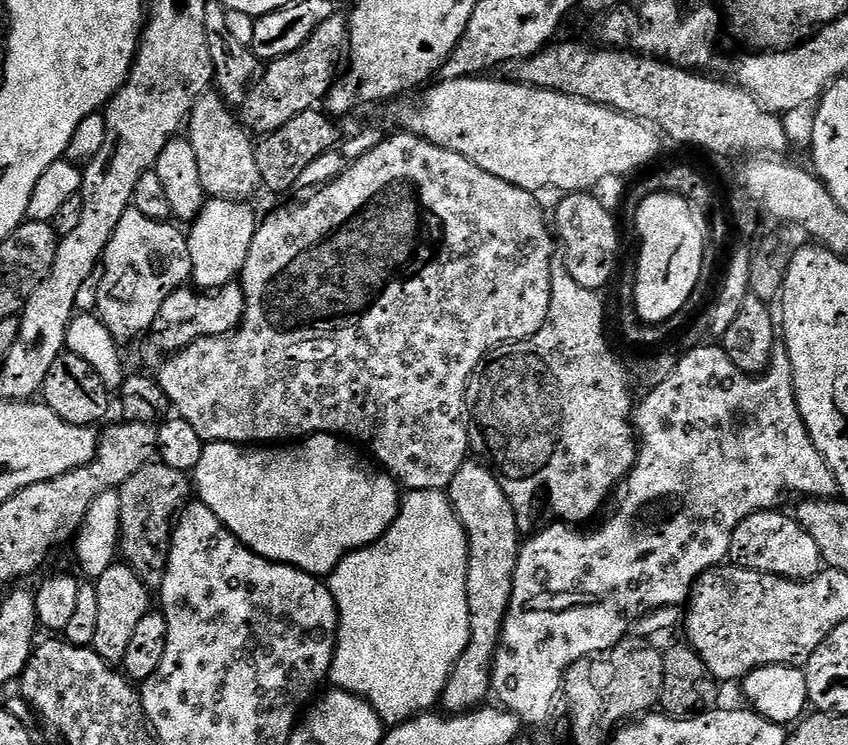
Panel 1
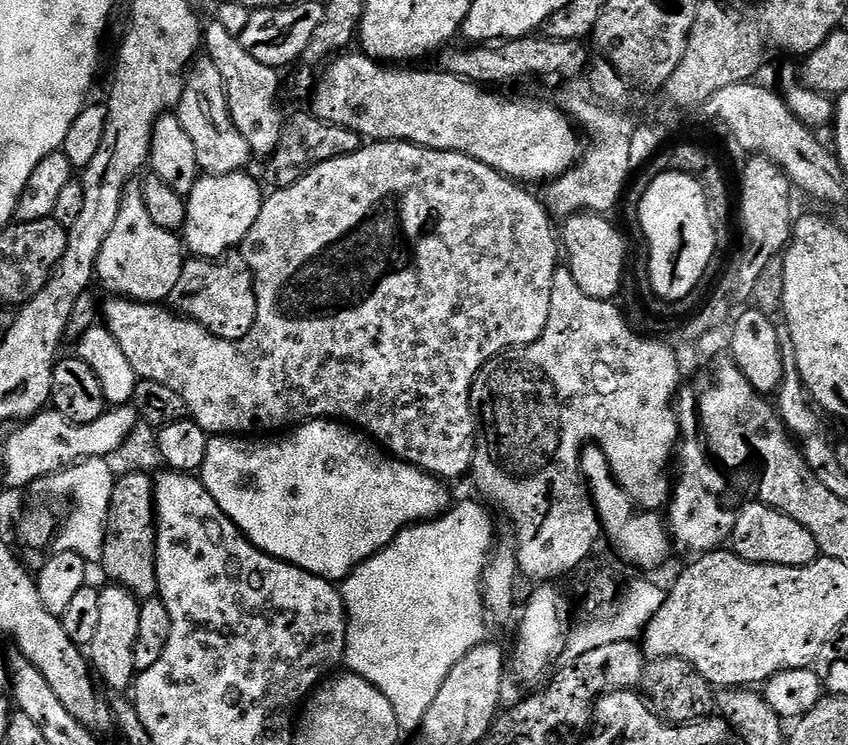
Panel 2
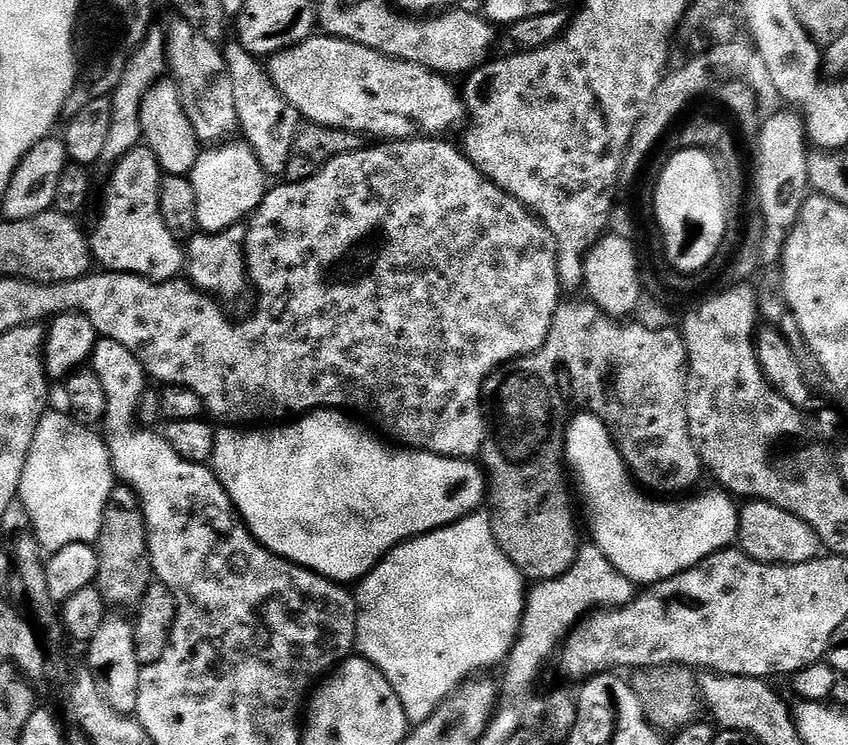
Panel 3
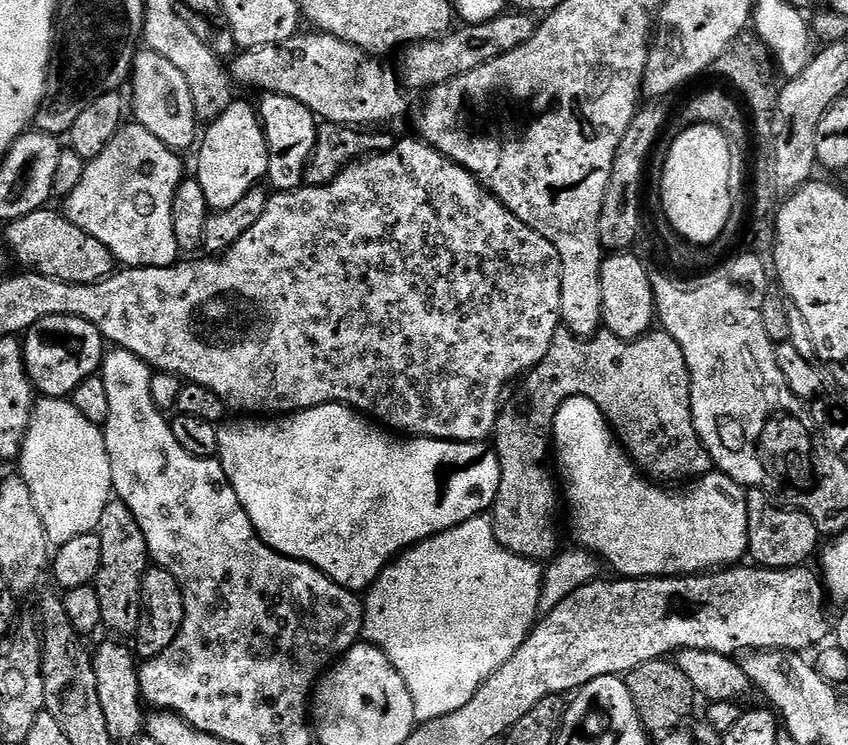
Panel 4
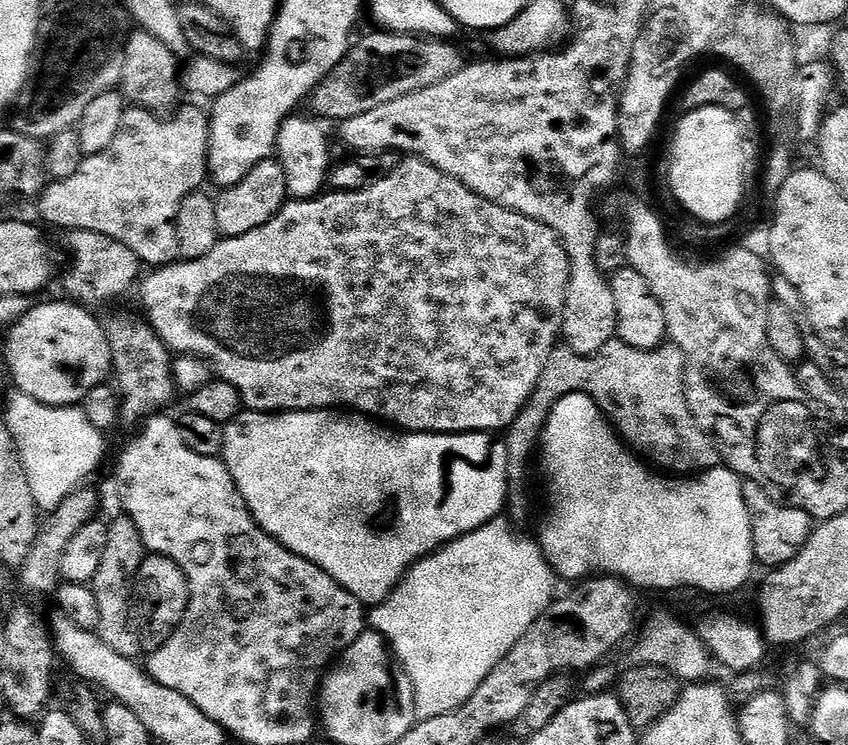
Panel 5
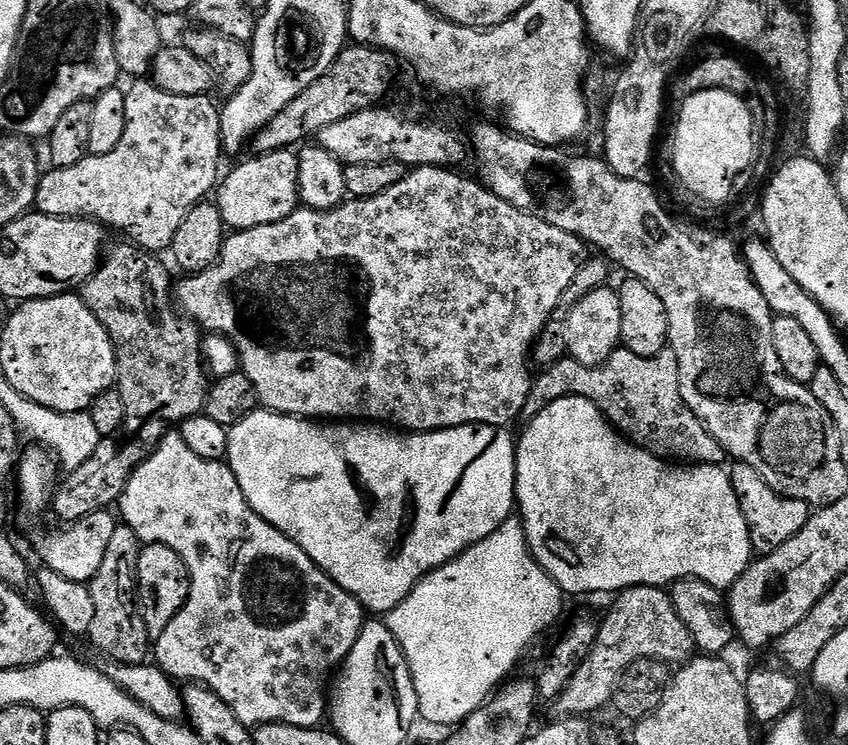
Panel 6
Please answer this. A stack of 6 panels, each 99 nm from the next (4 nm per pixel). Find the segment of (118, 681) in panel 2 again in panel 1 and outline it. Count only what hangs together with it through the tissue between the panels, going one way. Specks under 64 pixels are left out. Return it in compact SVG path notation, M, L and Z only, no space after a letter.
M115 562L100 577L94 580L98 594L98 626L94 629L94 638L90 647L103 660L116 666L123 661L124 655L130 650L130 638L134 638L134 630L138 622L146 618L153 607L154 600L150 597L150 589L134 574L134 570L123 562Z

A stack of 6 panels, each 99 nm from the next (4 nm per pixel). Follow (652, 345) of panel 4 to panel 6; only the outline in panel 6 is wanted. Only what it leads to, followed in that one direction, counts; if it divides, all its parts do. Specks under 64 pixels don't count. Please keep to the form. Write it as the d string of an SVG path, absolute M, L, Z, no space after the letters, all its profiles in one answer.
M621 346L610 354L605 364L597 368L582 366L582 362L571 358L560 360L554 366L543 369L533 379L523 415L534 417L546 410L546 406L567 396L581 396L594 402L600 413L610 418L612 427L620 435L650 454L688 466L720 466L725 463L726 453L722 445L712 437L694 410L684 405L680 393L678 358L671 350L665 350L654 358L642 358Z

